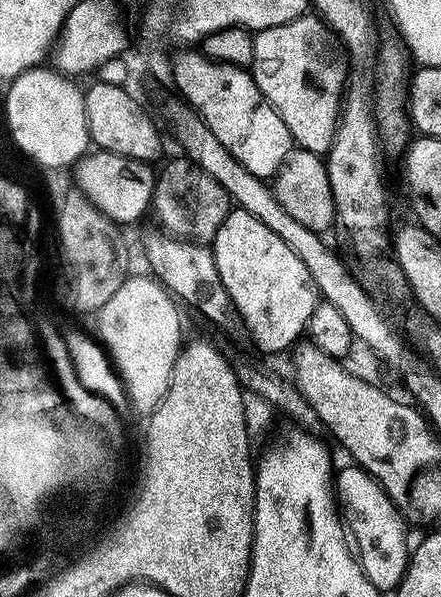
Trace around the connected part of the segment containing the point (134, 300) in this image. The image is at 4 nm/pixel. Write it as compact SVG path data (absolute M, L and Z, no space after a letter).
M128 275L108 302L97 311L98 337L120 376L132 409L143 416L152 415L170 386L174 362L183 347L178 303L159 280Z

